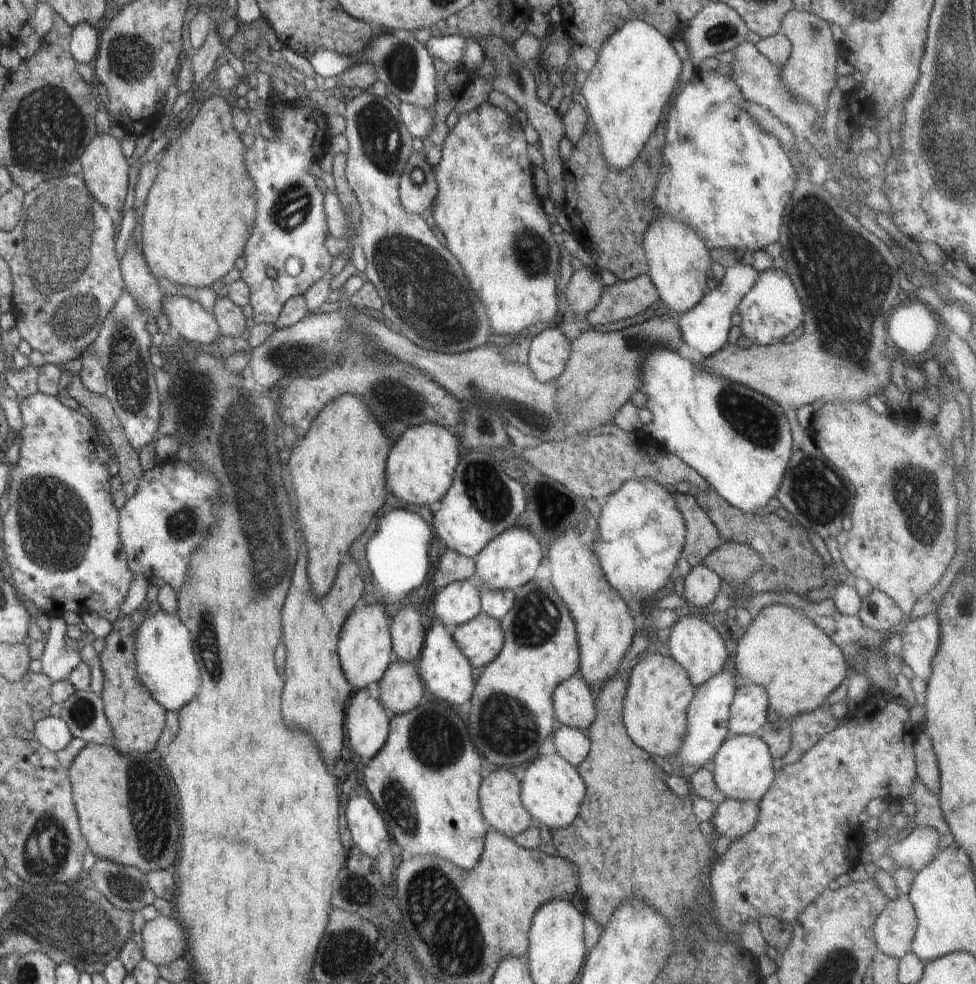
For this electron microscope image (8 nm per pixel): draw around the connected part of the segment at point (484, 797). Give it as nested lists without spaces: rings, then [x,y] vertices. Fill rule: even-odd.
[[[502,768],[484,776],[478,790],[485,822],[506,838],[513,839],[532,826],[532,816],[522,806],[520,783],[514,770]]]

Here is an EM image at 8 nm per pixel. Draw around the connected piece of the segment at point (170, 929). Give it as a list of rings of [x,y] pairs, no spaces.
[[[159,913],[156,918],[145,922],[140,934],[144,942],[144,959],[148,959],[156,966],[168,966],[168,964],[172,964],[172,960],[187,957],[189,945],[187,944],[187,936],[184,936],[184,928],[171,915],[163,916]]]

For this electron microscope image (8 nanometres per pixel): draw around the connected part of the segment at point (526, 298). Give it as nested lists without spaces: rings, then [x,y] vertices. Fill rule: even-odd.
[[[484,100],[476,107],[463,109],[454,128],[443,142],[441,159],[434,168],[438,196],[433,202],[433,217],[446,236],[448,250],[464,268],[472,290],[488,310],[490,328],[496,334],[523,335],[538,322],[550,325],[557,313],[560,249],[550,229],[553,219],[544,213],[541,198],[534,192],[534,166],[528,156],[528,141],[521,122]]]

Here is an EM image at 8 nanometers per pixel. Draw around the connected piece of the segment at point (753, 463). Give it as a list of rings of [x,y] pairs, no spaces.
[[[654,350],[654,352],[648,354],[644,358],[644,362],[642,362],[642,382],[645,383],[642,391],[646,394],[646,400],[648,400],[646,407],[652,413],[652,422],[644,424],[641,430],[650,434],[664,451],[678,456],[682,462],[686,462],[690,468],[701,474],[702,478],[708,481],[711,488],[724,498],[728,504],[732,504],[734,508],[753,515],[758,515],[758,509],[765,510],[770,500],[774,497],[776,498],[778,488],[780,488],[782,478],[784,478],[784,472],[786,472],[786,464],[790,462],[790,457],[792,456],[792,434],[788,419],[786,418],[786,414],[784,414],[785,409],[778,406],[776,402],[770,400],[767,396],[748,388],[746,385],[742,386],[737,382],[730,382],[726,378],[720,378],[716,374],[706,372],[704,368],[700,368],[700,364],[692,362],[688,358],[682,358],[679,352],[675,350]]]

